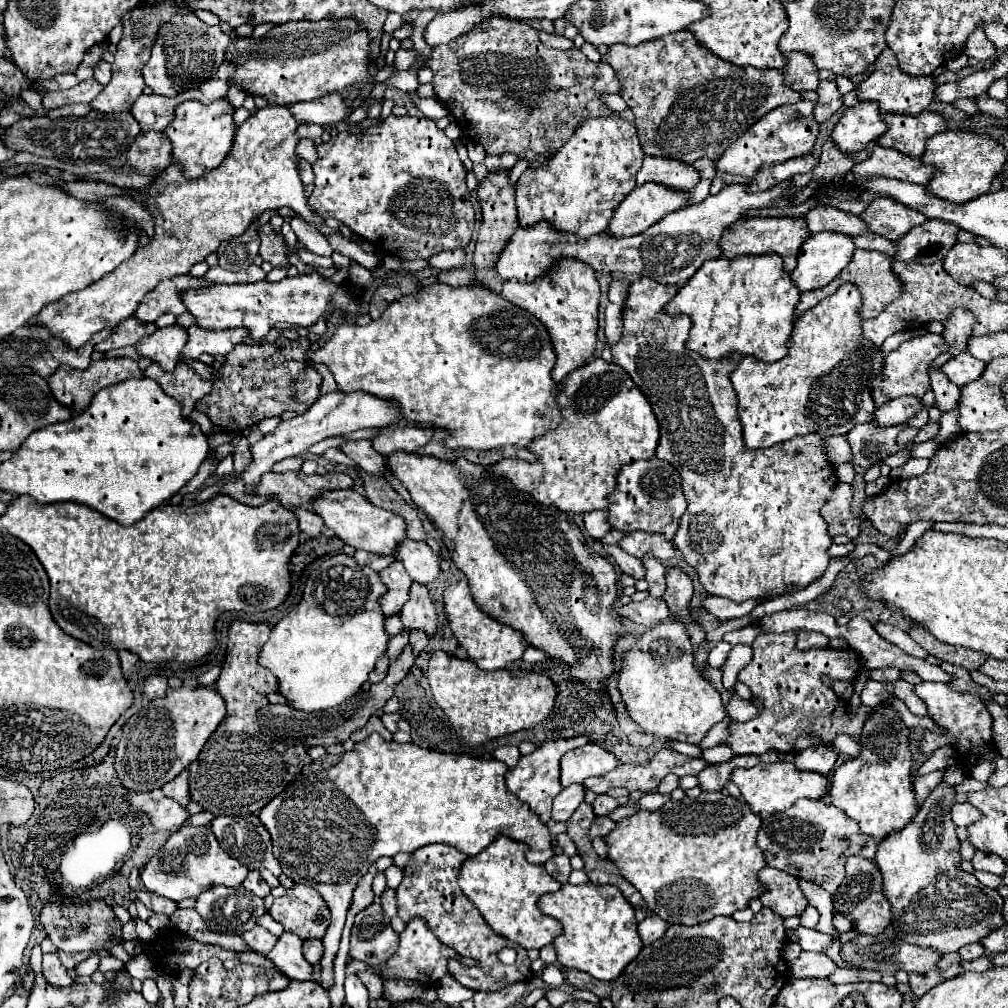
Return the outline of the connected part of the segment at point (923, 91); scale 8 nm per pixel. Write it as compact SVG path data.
M884 50L880 54L880 58L876 58L874 64L874 72L856 86L856 94L858 100L872 100L880 106L880 112L892 112L892 114L920 114L922 110L926 110L926 106L932 104L932 88L936 88L936 80L930 78L908 78L896 62L896 56L892 54L892 50Z

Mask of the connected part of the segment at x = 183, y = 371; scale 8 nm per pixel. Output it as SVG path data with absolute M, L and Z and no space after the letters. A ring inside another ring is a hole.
M154 362L144 370L144 378L152 378L160 384L160 388L178 400L182 404L182 416L188 418L188 414L194 410L196 402L204 398L210 390L210 382L204 382L192 368L188 368L184 362L178 362L172 374L164 374L160 366Z

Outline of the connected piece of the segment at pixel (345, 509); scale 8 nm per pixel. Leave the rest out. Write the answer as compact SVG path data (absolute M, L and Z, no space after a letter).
M328 490L318 494L312 500L310 510L322 516L324 524L348 546L368 550L374 554L396 554L396 546L404 540L404 522L396 518L396 514L388 514L388 510L380 510L372 506L366 496L358 494L356 490Z

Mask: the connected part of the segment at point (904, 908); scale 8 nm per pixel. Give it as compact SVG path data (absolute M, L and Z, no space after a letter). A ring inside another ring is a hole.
M940 782L918 810L916 818L912 818L896 838L878 844L874 858L874 864L882 874L882 892L892 906L892 928L896 936L908 944L932 948L940 954L950 954L960 950L960 946L980 942L988 930L1006 924L1002 916L1002 896L958 868L958 836L948 814L950 806L956 802L954 796L952 786ZM978 896L990 896L990 908L976 906L976 900L972 898Z

